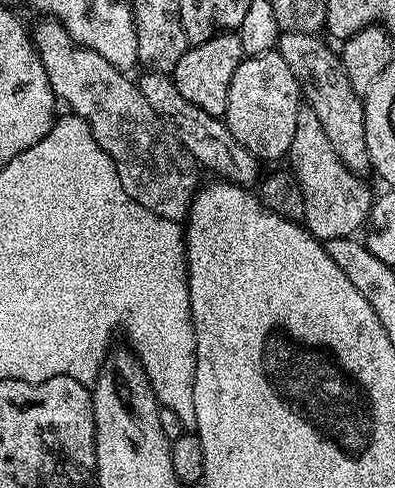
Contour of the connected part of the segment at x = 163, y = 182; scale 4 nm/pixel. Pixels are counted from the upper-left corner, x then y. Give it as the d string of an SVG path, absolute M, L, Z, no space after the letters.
M50 16L40 17L40 22L30 27L31 41L35 43L35 50L39 54L41 64L45 68L45 76L49 76L51 91L55 93L60 103L67 105L66 109L89 124L93 132L93 140L109 156L109 160L117 168L117 176L121 180L121 188L129 192L141 208L149 208L157 216L165 220L182 223L186 219L187 211L200 185L201 167L190 152L183 147L175 131L163 119L149 108L149 100L141 96L138 85L129 80L130 77L113 66L104 56L87 47L79 46L70 38L63 24L58 19Z

